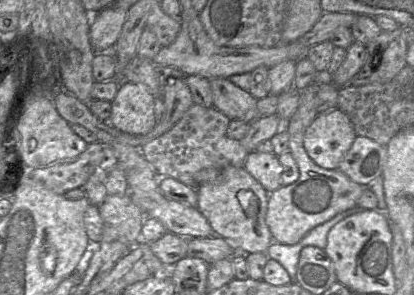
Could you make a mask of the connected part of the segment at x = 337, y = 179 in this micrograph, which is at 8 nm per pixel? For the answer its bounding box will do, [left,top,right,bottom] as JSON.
[265,82,368,245]

